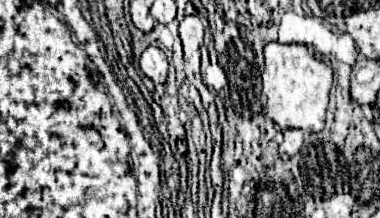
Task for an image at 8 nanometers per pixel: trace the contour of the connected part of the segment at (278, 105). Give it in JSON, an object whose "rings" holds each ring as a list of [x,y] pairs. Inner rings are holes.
{"rings":[[[271,42],[265,46],[265,70],[263,70],[263,94],[267,96],[267,114],[281,126],[283,142],[279,146],[281,158],[291,158],[299,152],[305,132],[321,132],[325,126],[325,112],[329,102],[329,90],[333,72],[327,64],[313,58],[307,46]],[[299,128],[299,130],[287,130]]]}

